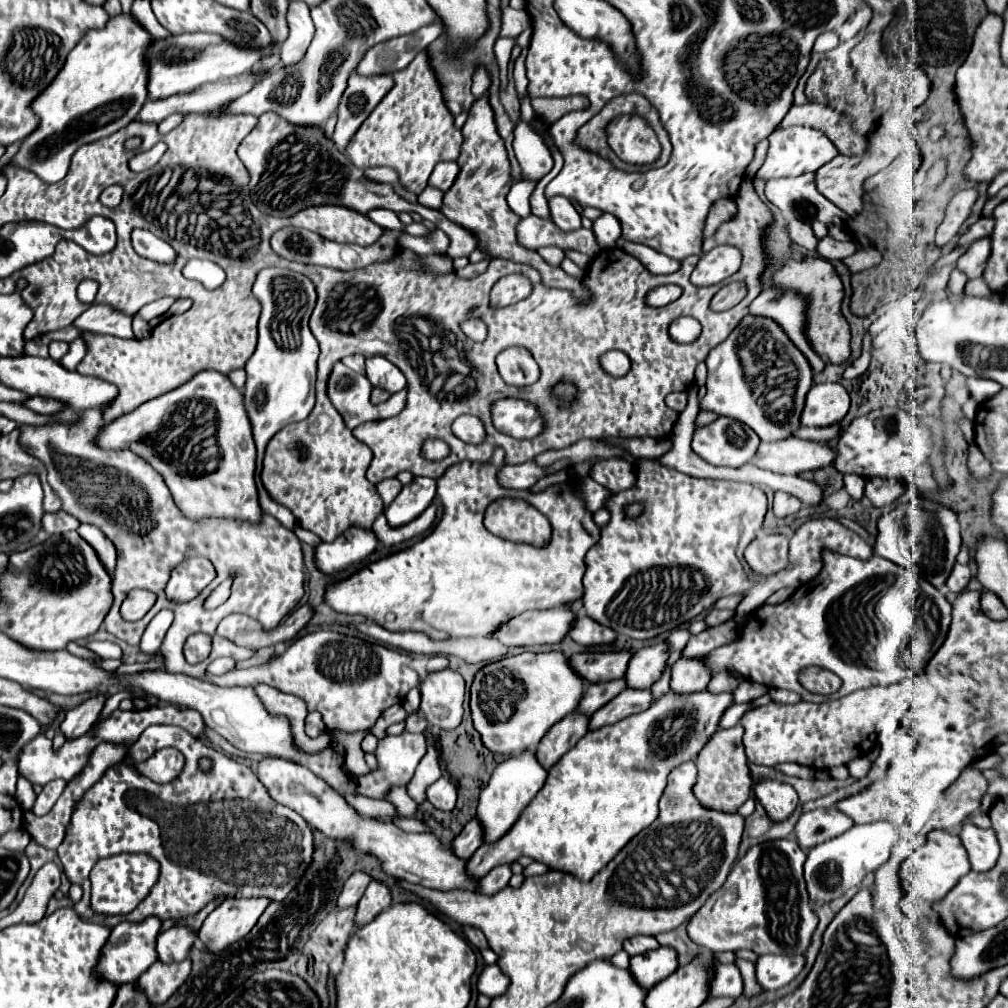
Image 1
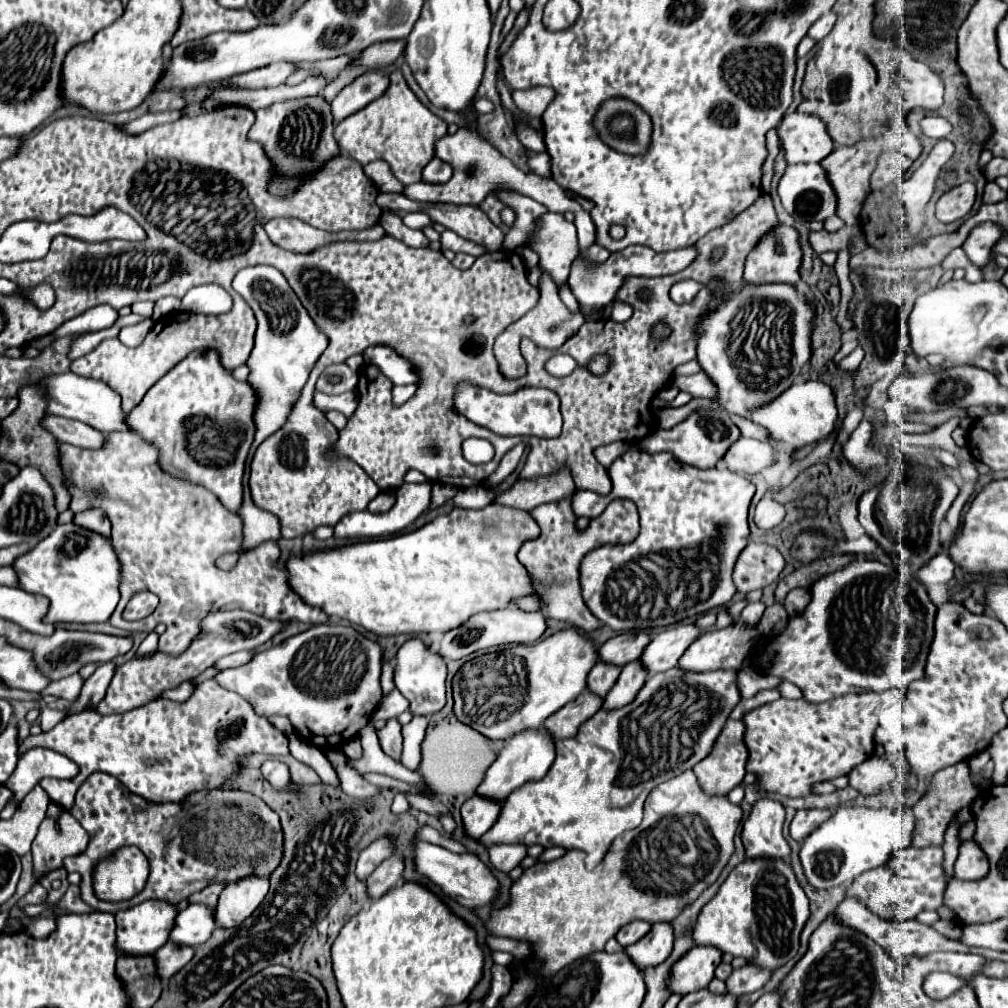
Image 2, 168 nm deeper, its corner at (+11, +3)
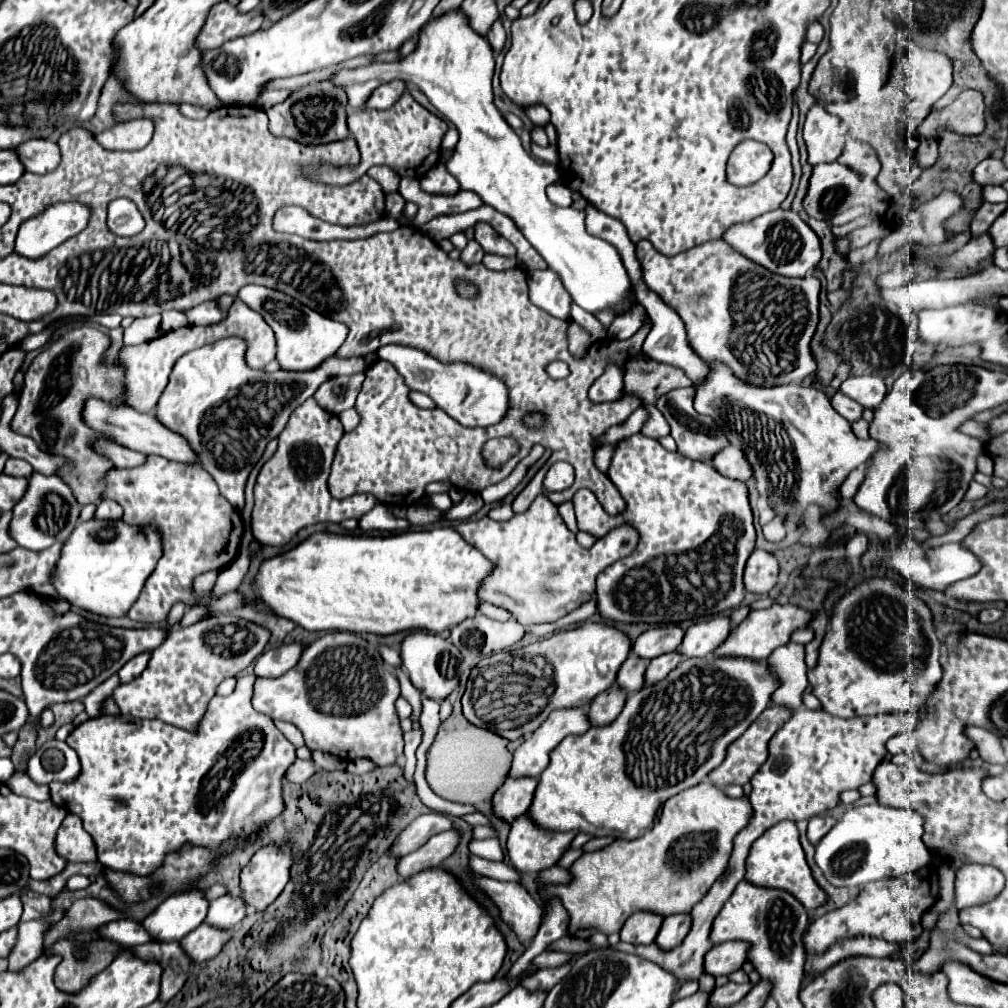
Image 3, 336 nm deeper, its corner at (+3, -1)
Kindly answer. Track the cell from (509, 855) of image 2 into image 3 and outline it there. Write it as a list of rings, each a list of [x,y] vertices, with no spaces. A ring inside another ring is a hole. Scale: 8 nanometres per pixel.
[[[522,814],[512,822],[506,852],[520,872],[540,872],[558,864],[558,860],[570,850],[576,834],[578,832],[544,830],[534,824],[528,814]]]

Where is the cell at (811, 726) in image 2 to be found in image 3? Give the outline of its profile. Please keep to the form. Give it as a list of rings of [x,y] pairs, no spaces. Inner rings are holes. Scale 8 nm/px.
[[[808,708],[794,710],[792,718],[772,736],[768,760],[752,776],[750,782],[752,792],[748,796],[752,804],[750,822],[734,838],[734,850],[728,860],[726,872],[712,884],[706,896],[692,908],[690,912],[694,918],[692,930],[688,932],[684,942],[672,950],[662,950],[656,942],[652,944],[618,942],[616,946],[610,948],[630,954],[640,954],[642,958],[660,962],[662,966],[668,966],[668,970],[676,970],[676,974],[680,974],[680,982],[686,982],[688,978],[698,980],[704,970],[704,956],[712,948],[712,942],[708,938],[710,926],[716,914],[720,912],[722,904],[734,892],[736,884],[744,878],[746,856],[754,840],[760,838],[768,828],[772,828],[778,822],[808,820],[812,816],[818,816],[838,806],[840,794],[844,790],[854,790],[872,780],[876,766],[882,762],[886,754],[886,742],[892,736],[914,730],[916,722],[918,716],[914,714],[878,714],[872,718],[844,720],[844,718],[832,718],[832,714],[826,714],[824,710],[808,710]]]

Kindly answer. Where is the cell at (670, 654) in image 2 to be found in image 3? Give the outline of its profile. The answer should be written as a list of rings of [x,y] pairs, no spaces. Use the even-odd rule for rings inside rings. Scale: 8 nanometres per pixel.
[[[714,616],[712,620],[698,622],[686,630],[684,642],[678,652],[686,658],[712,654],[732,632],[732,622],[728,616]]]

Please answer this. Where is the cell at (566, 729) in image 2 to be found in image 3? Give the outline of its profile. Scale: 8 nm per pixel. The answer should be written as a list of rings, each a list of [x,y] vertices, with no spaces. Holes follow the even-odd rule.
[[[614,684],[610,688],[610,692],[598,694],[596,700],[592,702],[590,710],[588,710],[592,726],[596,726],[596,724],[600,724],[600,726],[610,724],[620,714],[620,710],[624,708],[626,696],[628,696],[628,692],[622,690],[618,684]]]

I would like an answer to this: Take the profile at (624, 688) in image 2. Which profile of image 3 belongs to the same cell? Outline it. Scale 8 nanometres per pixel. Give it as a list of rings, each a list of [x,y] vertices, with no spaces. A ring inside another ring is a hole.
[[[668,652],[668,654],[662,654],[662,656],[656,656],[650,660],[648,664],[648,674],[646,674],[646,684],[654,684],[662,678],[666,678],[680,662],[684,660],[684,656],[678,652]]]

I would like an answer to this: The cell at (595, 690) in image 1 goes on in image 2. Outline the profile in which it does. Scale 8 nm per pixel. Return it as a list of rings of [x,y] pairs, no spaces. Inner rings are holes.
[[[598,662],[588,674],[588,686],[586,688],[596,696],[606,696],[608,690],[614,686],[618,674],[620,674],[618,666]]]

